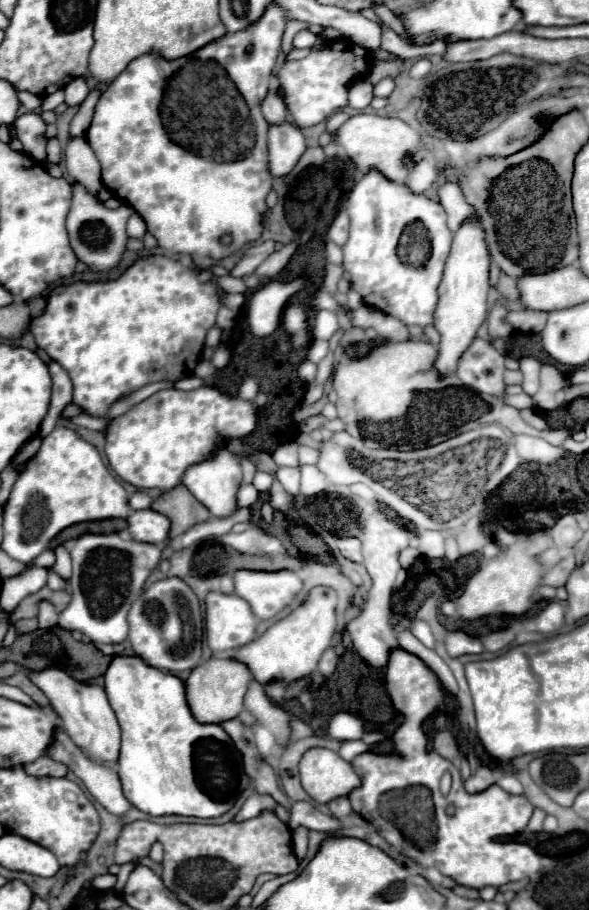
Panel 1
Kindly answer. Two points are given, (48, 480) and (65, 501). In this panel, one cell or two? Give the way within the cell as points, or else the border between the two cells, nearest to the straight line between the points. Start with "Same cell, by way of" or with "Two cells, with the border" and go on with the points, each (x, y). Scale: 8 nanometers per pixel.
Same cell, by way of (53, 491)

